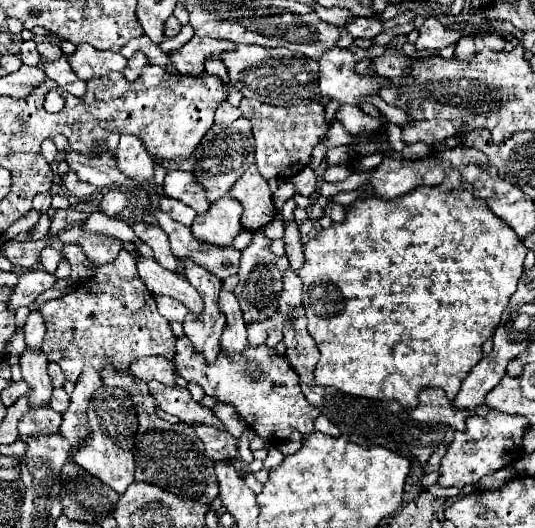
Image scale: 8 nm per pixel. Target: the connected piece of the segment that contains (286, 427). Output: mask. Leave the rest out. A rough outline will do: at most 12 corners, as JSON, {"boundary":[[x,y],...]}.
{"boundary":[[184,335],[176,373],[234,405],[258,437],[314,431],[318,411],[274,347],[214,363]]}

